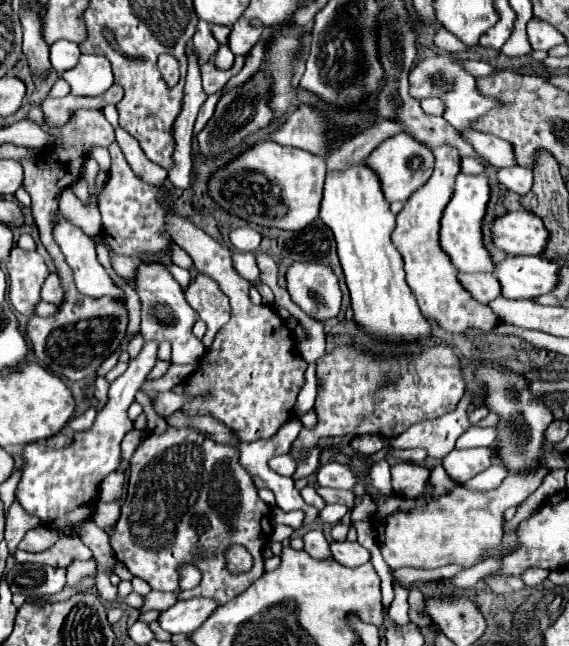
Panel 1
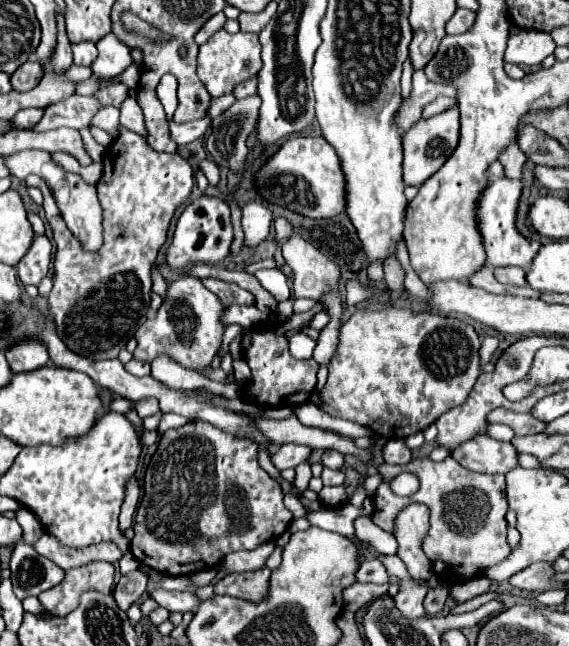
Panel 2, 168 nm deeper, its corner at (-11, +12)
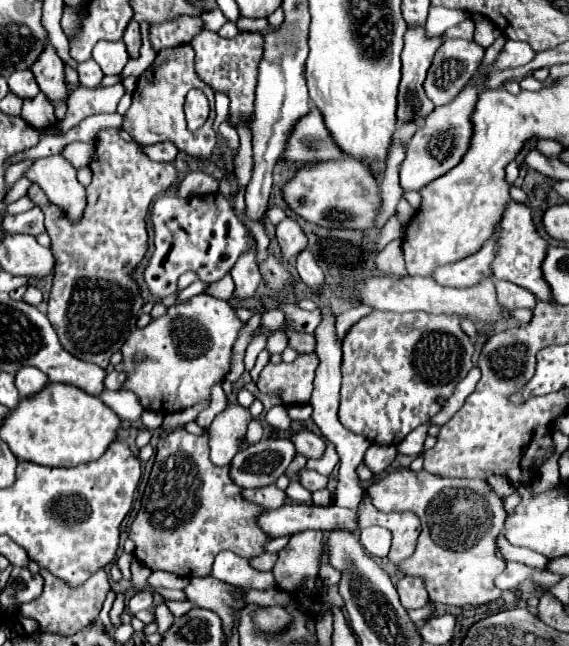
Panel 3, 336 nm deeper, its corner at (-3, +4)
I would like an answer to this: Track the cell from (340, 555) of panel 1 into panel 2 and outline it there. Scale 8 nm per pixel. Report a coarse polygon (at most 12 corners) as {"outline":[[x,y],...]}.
{"outline":[[372,497],[357,509],[350,502],[340,508],[310,510],[312,526],[352,538],[352,517],[374,512]]}

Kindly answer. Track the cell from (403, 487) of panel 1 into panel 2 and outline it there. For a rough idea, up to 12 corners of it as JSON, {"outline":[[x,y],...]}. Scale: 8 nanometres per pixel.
{"outline":[[386,440],[382,458],[388,464],[408,464],[412,454],[404,440]]}

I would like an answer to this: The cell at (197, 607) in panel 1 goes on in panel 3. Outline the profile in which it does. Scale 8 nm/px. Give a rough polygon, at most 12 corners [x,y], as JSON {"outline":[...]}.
{"outline":[[152,590],[136,592],[128,600],[128,612],[136,614],[154,606]]}

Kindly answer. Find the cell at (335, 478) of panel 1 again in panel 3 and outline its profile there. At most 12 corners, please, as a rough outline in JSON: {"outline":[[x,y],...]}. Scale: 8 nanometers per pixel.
{"outline":[[300,430],[292,436],[296,452],[308,460],[324,456],[322,436]]}

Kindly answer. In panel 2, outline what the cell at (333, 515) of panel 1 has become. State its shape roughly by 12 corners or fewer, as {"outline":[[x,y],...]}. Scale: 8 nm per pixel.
{"outline":[[324,486],[318,496],[324,506],[348,500],[344,486]]}

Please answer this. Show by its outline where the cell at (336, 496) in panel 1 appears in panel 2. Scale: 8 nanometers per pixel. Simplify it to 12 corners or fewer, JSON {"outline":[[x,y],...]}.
{"outline":[[324,468],[324,486],[344,484],[342,470]]}

